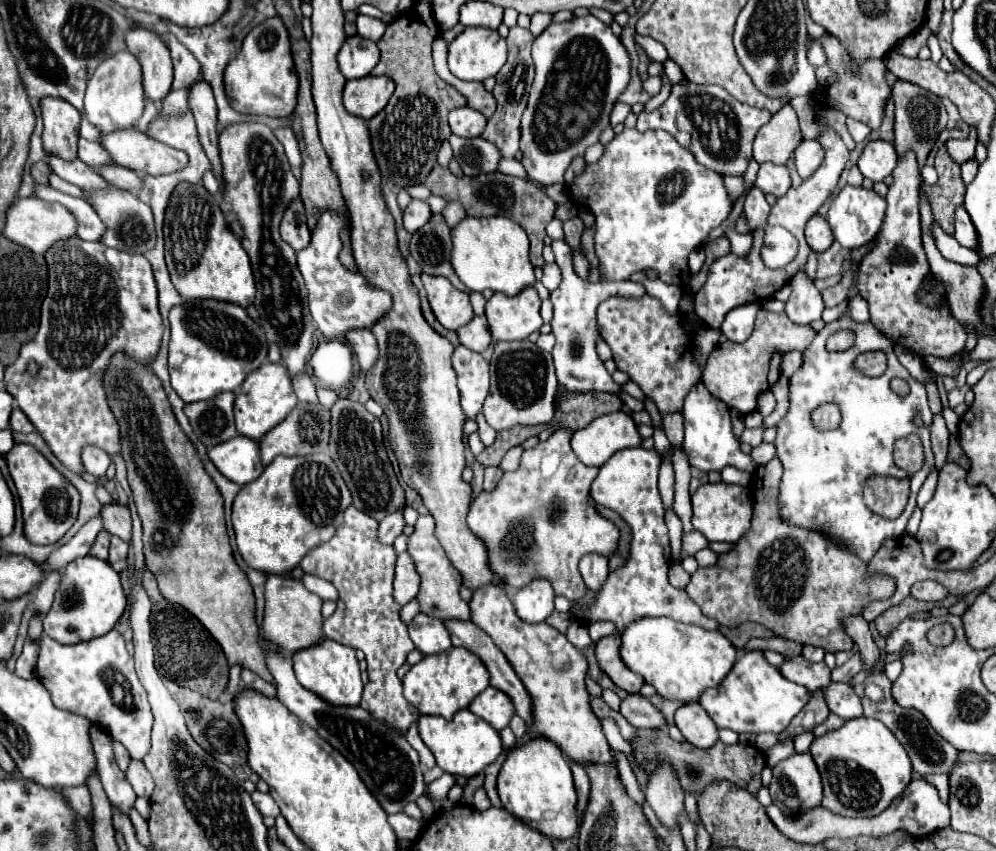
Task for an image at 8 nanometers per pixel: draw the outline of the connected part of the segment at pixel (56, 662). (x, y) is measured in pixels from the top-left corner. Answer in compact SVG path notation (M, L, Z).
M118 630L74 646L42 636L36 674L52 694L52 702L58 708L76 712L78 716L88 718L92 724L102 726L130 752L134 760L142 760L146 756L152 732L152 712L148 708L146 692L134 672L134 660L128 654L126 642Z

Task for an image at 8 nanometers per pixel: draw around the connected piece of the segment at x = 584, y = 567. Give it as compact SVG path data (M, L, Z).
M596 554L584 556L584 560L580 560L580 572L582 572L582 578L584 578L588 590L598 594L608 578L608 560L604 560L602 556L596 556Z

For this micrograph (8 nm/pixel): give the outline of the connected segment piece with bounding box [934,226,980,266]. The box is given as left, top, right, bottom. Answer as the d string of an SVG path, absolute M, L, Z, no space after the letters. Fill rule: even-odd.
M936 226L936 246L940 246L942 254L948 256L948 260L956 260L960 264L972 264L978 266L980 260L976 260L976 250L968 250L958 244L954 236L948 236L940 226Z

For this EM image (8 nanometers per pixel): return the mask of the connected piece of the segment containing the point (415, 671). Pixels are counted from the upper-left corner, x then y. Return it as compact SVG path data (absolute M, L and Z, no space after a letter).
M450 648L442 654L434 654L434 656L424 656L418 664L414 664L408 674L404 676L402 684L404 684L404 698L416 706L422 714L434 714L434 716L442 716L446 720L452 720L452 716L462 710L468 708L470 702L488 688L488 670L482 664L482 660L466 650L466 648Z

